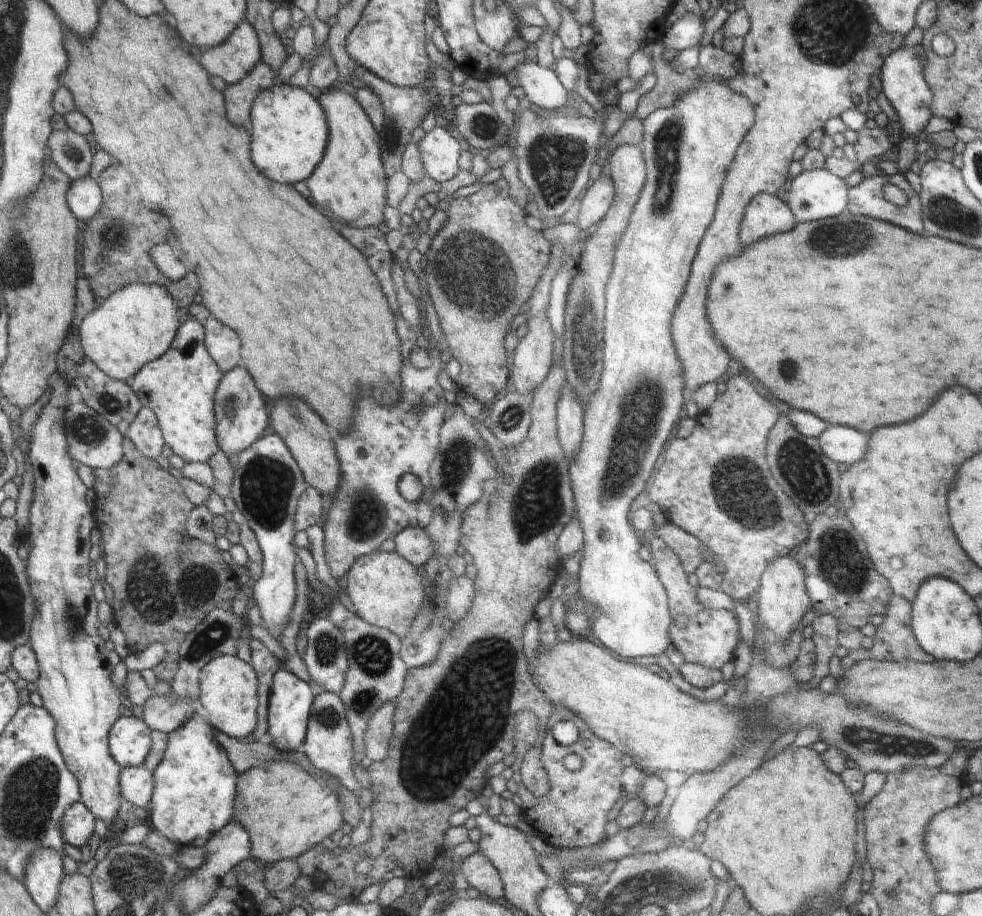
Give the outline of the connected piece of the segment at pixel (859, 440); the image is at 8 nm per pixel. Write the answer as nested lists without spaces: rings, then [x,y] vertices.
[[[827,426],[817,438],[822,452],[838,464],[854,464],[866,454],[868,436],[848,426]]]

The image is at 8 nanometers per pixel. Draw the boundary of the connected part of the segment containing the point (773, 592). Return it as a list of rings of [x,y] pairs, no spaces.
[[[792,553],[772,561],[762,574],[762,584],[758,590],[760,598],[754,609],[762,623],[766,623],[775,634],[776,639],[785,639],[787,634],[794,632],[797,626],[802,624],[802,616],[805,616],[806,610],[810,608],[811,598],[808,598],[806,578],[808,574],[805,566]]]

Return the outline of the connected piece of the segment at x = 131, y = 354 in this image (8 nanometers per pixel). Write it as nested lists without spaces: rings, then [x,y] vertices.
[[[135,282],[123,286],[104,300],[104,303],[89,312],[80,323],[78,332],[86,358],[90,359],[111,379],[127,382],[142,370],[144,365],[162,357],[171,348],[179,330],[180,316],[172,294],[165,286]]]

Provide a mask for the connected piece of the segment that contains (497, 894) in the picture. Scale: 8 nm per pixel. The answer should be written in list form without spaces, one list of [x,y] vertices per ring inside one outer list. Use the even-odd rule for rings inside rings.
[[[473,853],[460,862],[459,868],[468,884],[476,888],[484,897],[500,900],[504,896],[501,876],[485,855]]]

